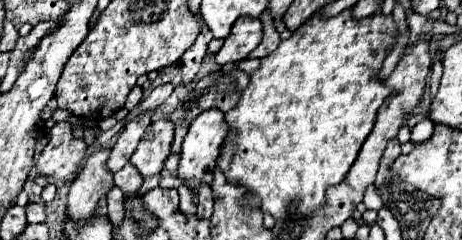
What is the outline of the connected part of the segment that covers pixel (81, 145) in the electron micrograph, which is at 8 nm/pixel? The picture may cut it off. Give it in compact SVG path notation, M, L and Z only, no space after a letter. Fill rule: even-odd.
M58 122L50 130L48 144L34 162L40 176L64 180L74 174L86 156L86 142L74 138L72 126L68 122Z

